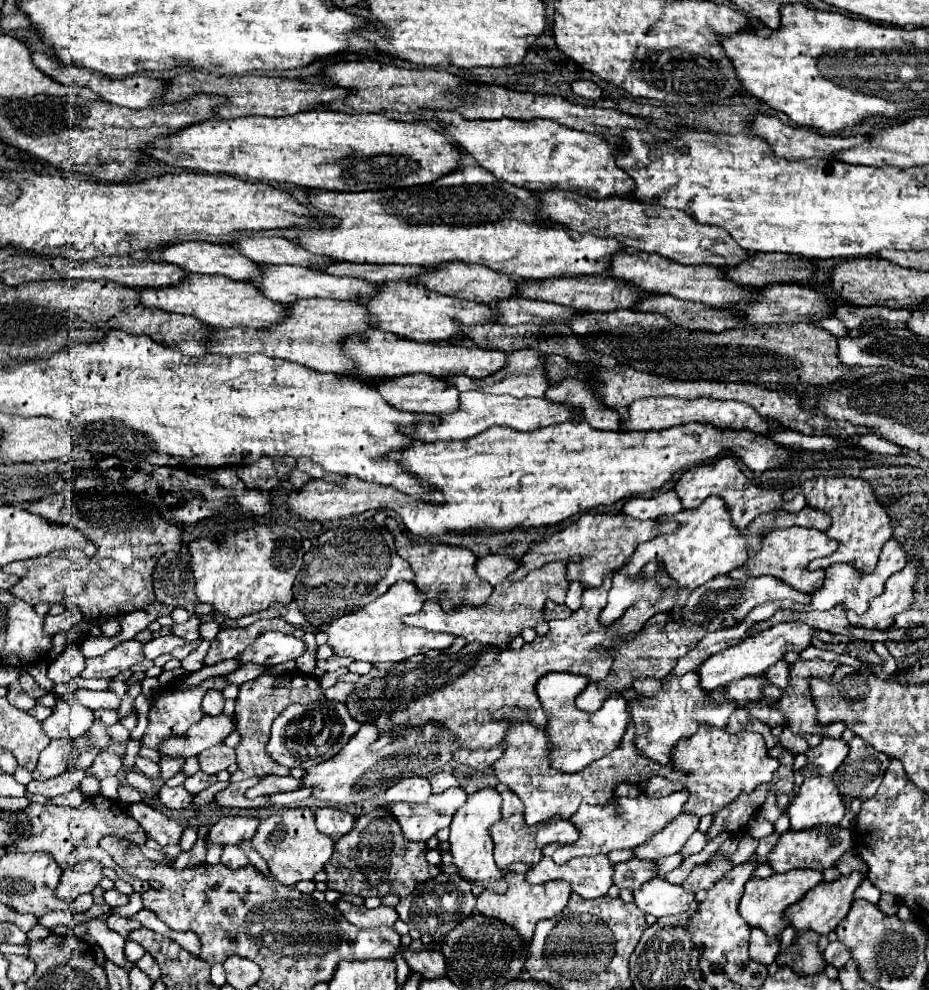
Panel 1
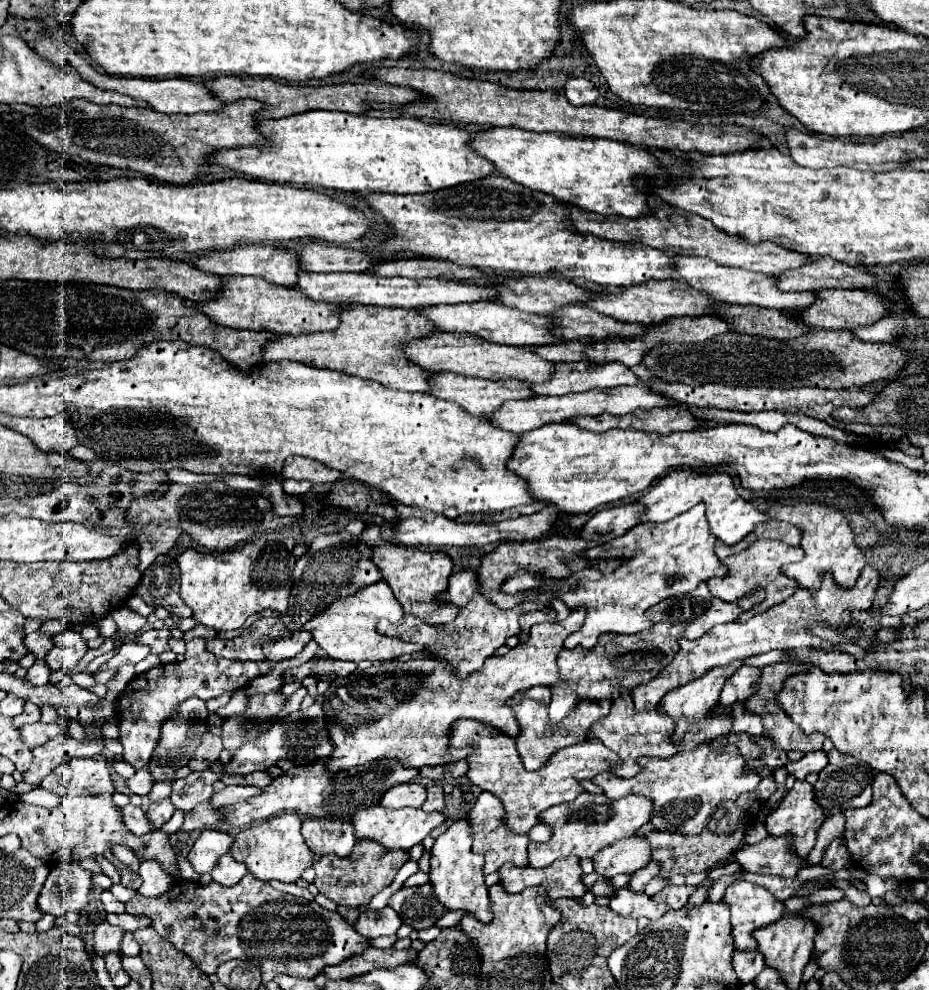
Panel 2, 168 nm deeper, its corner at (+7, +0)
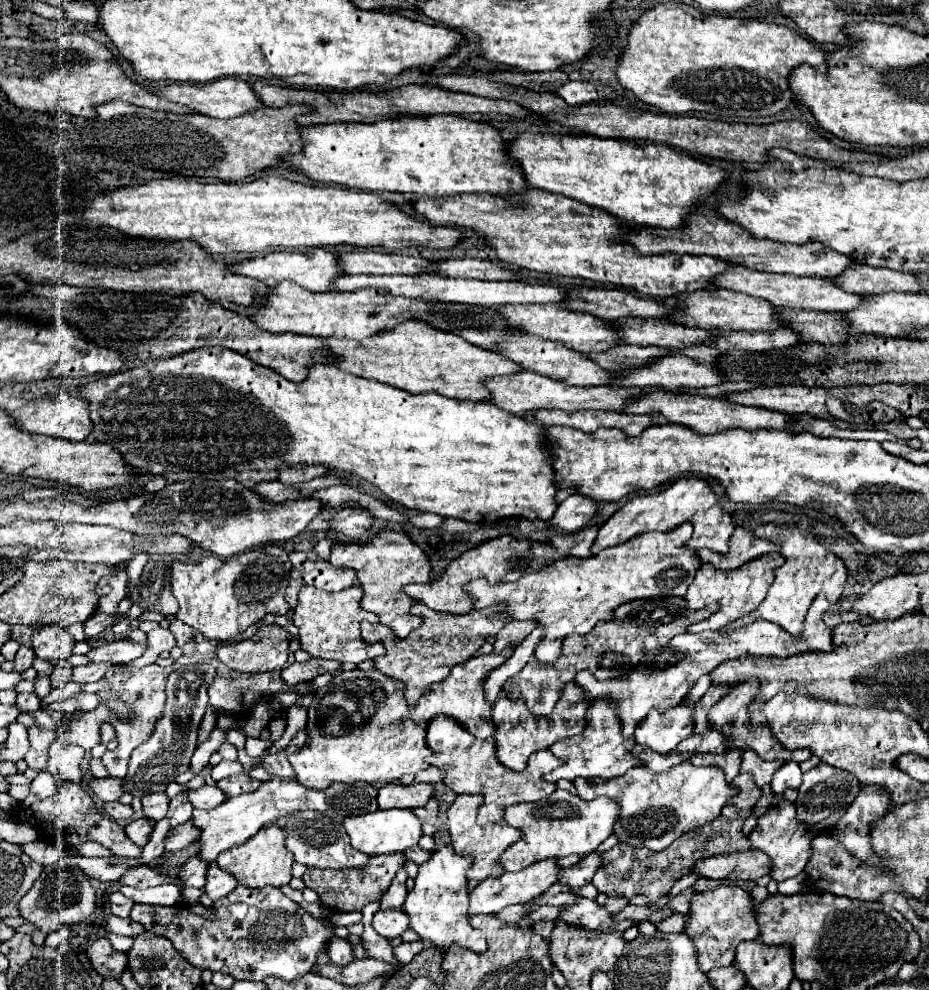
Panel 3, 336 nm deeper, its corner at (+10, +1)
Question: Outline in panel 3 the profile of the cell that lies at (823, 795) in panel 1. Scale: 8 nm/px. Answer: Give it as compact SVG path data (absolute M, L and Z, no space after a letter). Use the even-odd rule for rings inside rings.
M779 802L775 808L771 808L767 814L763 814L759 818L759 826L751 832L749 836L751 840L751 848L753 850L761 850L763 854L767 854L771 858L771 872L769 876L775 882L783 882L787 878L797 876L799 872L803 872L805 864L809 862L809 848L811 848L811 836L809 836L809 828L805 828L803 824L797 824L795 818L795 808L791 802ZM779 850L783 854L779 854Z

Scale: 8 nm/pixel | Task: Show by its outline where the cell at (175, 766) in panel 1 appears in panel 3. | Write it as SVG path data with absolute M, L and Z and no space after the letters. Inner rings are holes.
M93 778L89 780L89 790L103 802L111 802L111 800L119 800L123 796L121 792L121 780L117 778Z

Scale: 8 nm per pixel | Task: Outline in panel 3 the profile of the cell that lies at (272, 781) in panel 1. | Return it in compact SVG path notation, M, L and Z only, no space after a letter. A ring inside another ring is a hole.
M201 786L197 790L189 790L187 792L187 800L201 810L209 810L209 808L217 808L217 804L225 802L225 794L217 788L217 786Z

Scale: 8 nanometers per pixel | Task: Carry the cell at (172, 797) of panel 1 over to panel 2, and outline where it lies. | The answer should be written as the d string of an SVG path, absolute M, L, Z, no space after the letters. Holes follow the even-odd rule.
M166 797L166 799L158 801L158 803L150 803L150 807L148 807L146 813L148 813L148 819L154 823L154 829L160 829L160 827L172 817L174 805L172 805L172 801Z

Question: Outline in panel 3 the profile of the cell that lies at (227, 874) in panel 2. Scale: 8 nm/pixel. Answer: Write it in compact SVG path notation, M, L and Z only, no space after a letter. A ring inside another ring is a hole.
M209 864L207 876L205 876L205 892L213 902L227 896L235 886L237 882L233 880L233 876L229 876L229 872L221 872L217 864Z

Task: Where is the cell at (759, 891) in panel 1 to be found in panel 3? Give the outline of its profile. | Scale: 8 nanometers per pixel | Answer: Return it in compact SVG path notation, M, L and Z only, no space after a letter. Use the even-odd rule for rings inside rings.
M719 886L711 892L701 892L691 898L683 932L695 944L701 972L733 964L733 952L737 944L757 938L757 924L749 920L749 908L753 908L751 896L739 886Z

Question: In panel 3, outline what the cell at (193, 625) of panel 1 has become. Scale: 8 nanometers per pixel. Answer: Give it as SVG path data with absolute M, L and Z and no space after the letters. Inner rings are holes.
M135 628L125 640L113 640L101 648L89 650L85 656L91 662L111 662L111 664L127 664L139 658L147 650L147 636L139 628Z

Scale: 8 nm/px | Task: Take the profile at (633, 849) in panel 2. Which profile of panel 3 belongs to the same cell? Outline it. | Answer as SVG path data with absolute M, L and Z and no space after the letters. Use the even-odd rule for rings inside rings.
M587 854L585 858L581 858L579 864L571 866L571 868L561 868L557 884L565 884L567 888L581 888L591 882L593 872L597 872L599 866L601 866L601 856Z

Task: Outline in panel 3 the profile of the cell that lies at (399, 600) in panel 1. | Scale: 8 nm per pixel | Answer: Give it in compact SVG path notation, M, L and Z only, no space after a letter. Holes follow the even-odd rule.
M303 586L299 590L299 604L293 612L293 624L299 628L299 642L305 652L313 658L337 660L337 662L353 662L359 664L363 660L384 655L383 644L367 644L361 640L359 622L371 620L373 614L359 608L361 588L345 588L341 592L325 592L313 586Z

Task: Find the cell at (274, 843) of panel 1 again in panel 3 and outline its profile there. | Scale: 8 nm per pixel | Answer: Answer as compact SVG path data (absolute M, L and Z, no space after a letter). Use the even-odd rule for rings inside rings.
M277 826L261 828L261 832L253 836L253 840L247 840L245 844L241 844L241 848L231 848L229 852L221 852L221 856L217 858L217 866L233 874L235 880L247 888L263 888L265 884L279 888L289 884L289 880L293 878L291 864L293 864L293 854L285 848L285 834Z

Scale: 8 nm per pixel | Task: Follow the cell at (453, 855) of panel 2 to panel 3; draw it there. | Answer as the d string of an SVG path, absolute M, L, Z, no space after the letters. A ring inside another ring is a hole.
M441 846L431 854L431 858L419 866L419 874L415 878L415 888L409 892L403 910L409 916L411 930L417 932L421 942L429 942L431 946L447 952L451 946L459 946L471 950L475 954L483 954L487 950L485 936L471 928L467 908L469 908L469 892L467 892L467 870L471 868L471 856L457 856L453 848ZM451 862L457 862L451 868Z

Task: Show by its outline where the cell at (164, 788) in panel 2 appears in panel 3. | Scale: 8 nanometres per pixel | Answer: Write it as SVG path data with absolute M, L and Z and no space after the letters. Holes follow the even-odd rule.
M167 794L143 796L141 802L143 802L143 814L145 814L147 818L153 818L153 820L165 818L165 814L167 814L167 804L169 804Z

